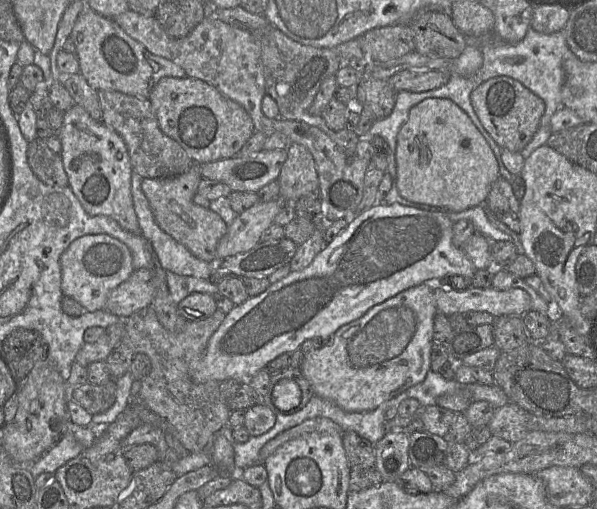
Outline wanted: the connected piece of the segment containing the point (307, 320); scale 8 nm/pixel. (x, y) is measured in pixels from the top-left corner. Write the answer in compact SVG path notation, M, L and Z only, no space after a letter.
M393 203L391 205L375 204L368 210L360 213L339 233L335 239L327 244L312 260L312 262L300 271L292 271L289 275L282 278L270 286L261 294L255 297L249 297L244 303L235 305L226 315L218 329L210 337L205 353L198 361L192 361L189 365L189 374L196 383L206 383L208 381L221 382L226 379L235 379L242 383L247 383L260 370L265 369L266 365L287 352L292 352L298 348L307 339L320 336L333 336L334 333L343 325L350 323L362 317L370 308L380 304L398 293L415 287L423 283L436 283L445 275L459 275L465 278L472 278L477 270L462 248L458 248L452 243L453 223L441 211L425 211L413 207Z

